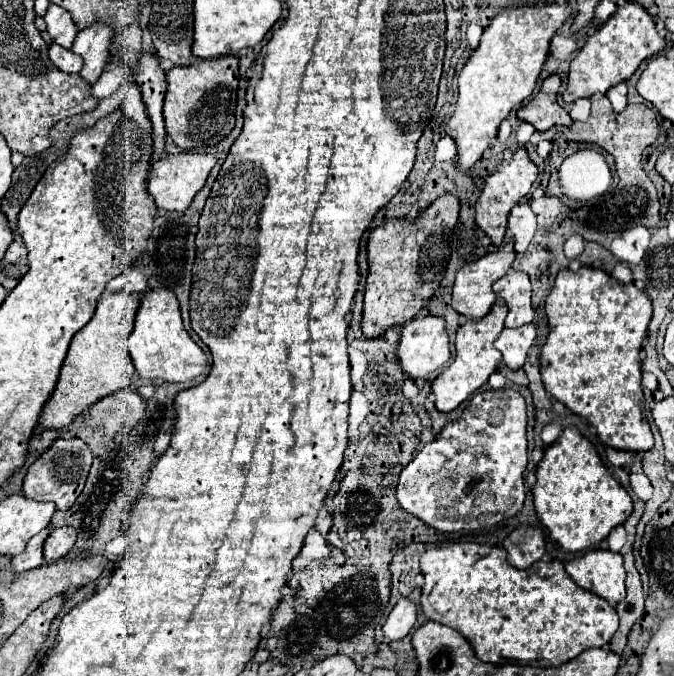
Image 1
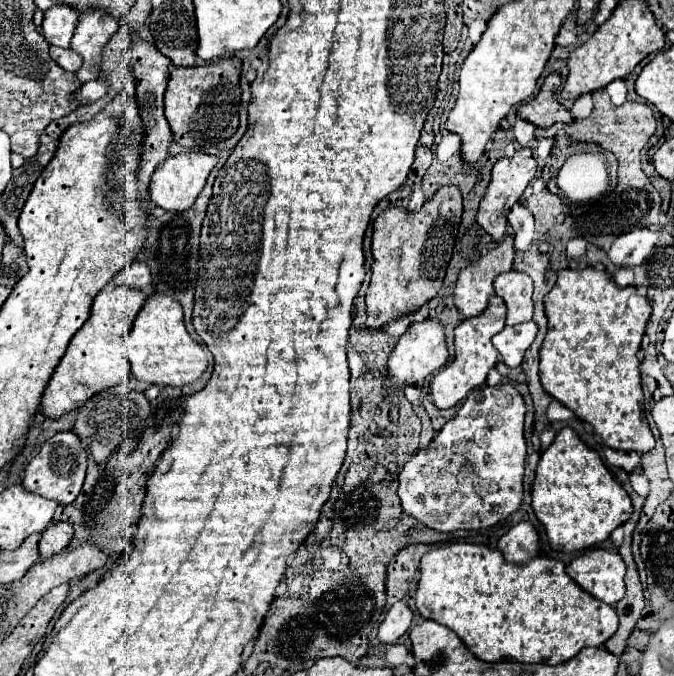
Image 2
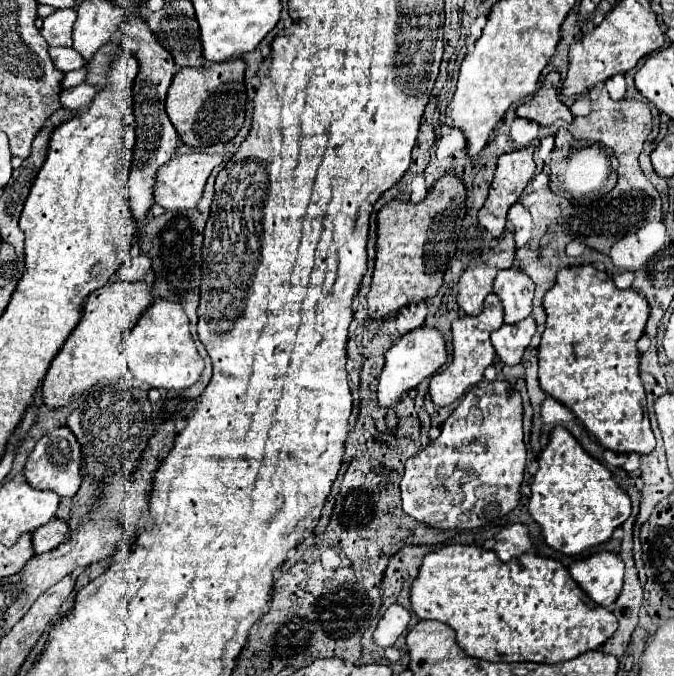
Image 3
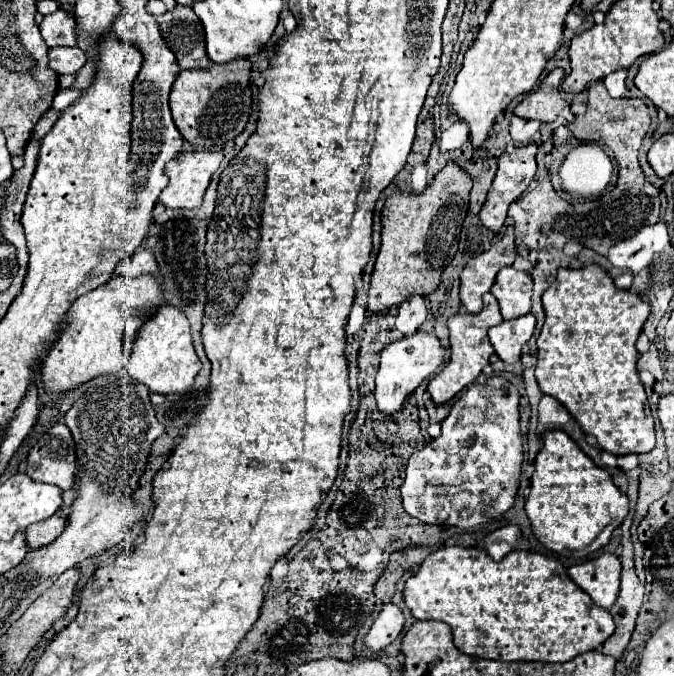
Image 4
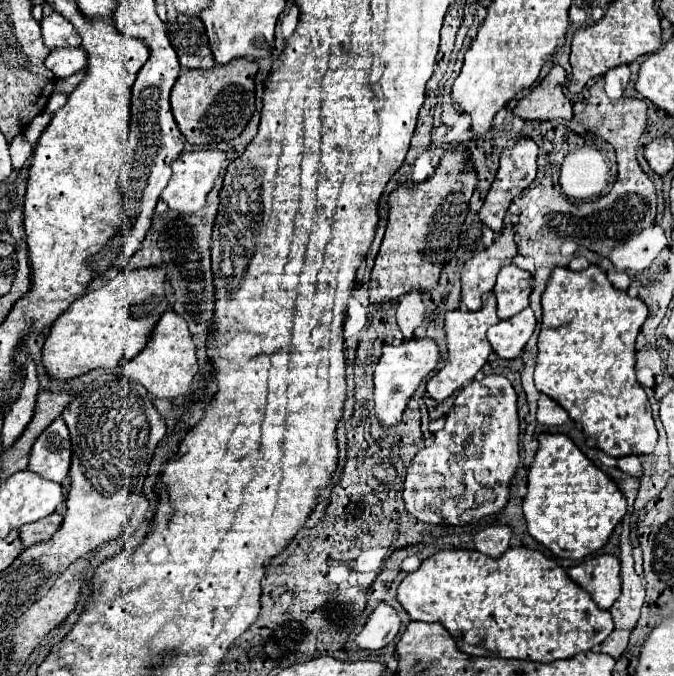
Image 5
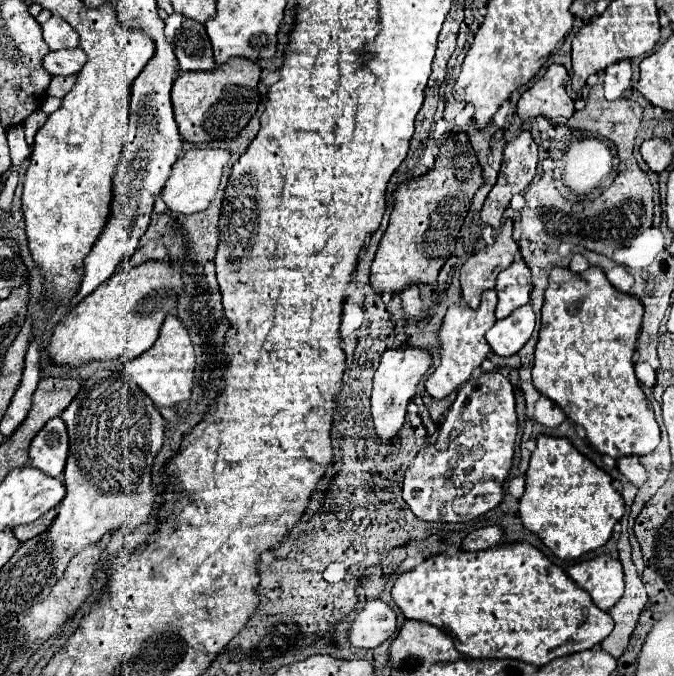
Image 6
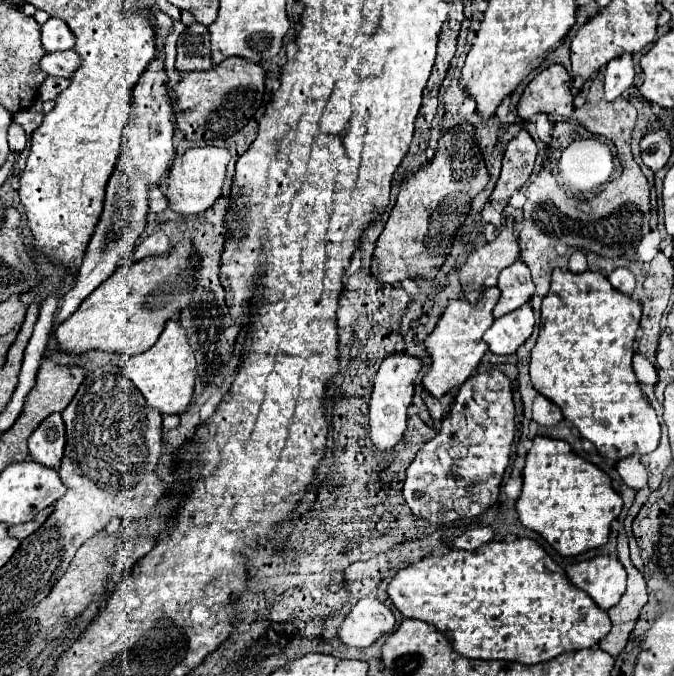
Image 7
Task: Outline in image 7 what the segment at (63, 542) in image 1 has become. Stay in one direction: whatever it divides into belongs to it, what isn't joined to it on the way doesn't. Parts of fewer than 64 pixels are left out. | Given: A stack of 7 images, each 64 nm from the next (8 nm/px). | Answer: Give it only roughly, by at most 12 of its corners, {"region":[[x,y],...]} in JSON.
{"region":[[52,508],[42,510],[34,520],[10,526],[18,540],[28,538],[46,522]]}

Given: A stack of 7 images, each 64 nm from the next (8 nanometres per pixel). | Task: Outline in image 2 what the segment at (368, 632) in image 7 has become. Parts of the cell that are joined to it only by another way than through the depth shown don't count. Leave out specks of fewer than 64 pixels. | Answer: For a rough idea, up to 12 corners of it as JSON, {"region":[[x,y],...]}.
{"region":[[398,600],[378,630],[378,640],[394,644],[412,624],[412,610]]}

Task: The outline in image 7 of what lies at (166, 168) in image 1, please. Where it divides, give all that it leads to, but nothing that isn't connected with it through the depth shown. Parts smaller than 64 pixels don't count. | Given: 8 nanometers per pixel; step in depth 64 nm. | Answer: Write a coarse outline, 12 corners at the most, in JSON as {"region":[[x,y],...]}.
{"region":[[214,146],[176,156],[166,200],[200,214],[220,198],[230,152]]}

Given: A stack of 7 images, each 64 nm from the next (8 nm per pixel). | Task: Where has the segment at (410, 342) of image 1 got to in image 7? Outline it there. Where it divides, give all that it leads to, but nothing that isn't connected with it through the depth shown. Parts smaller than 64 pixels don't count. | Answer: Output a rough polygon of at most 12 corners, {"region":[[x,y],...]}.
{"region":[[388,354],[374,376],[370,440],[378,452],[404,436],[422,360]]}

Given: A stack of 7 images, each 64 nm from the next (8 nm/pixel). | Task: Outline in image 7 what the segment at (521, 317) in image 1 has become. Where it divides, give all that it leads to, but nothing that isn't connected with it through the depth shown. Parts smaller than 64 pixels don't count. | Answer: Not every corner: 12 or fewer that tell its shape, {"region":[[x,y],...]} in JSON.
{"region":[[522,260],[498,276],[496,318],[532,298],[534,282]]}

